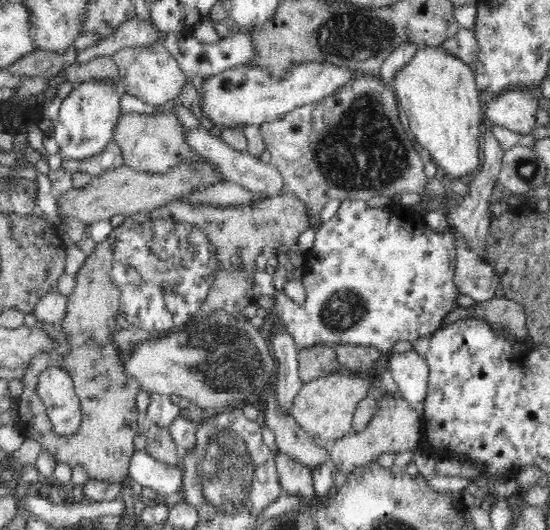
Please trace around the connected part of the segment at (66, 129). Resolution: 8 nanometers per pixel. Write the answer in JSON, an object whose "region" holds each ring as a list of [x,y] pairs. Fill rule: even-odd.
{"region":[[[87,81],[74,88],[75,91],[67,99],[63,99],[58,119],[54,123],[53,136],[63,160],[87,159],[101,153],[109,142],[113,142],[114,127],[121,113],[117,87]]]}

